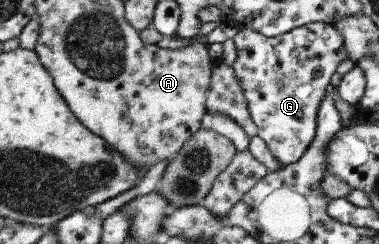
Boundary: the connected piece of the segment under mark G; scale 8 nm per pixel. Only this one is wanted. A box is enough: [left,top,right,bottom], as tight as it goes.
[233,22,347,167]

